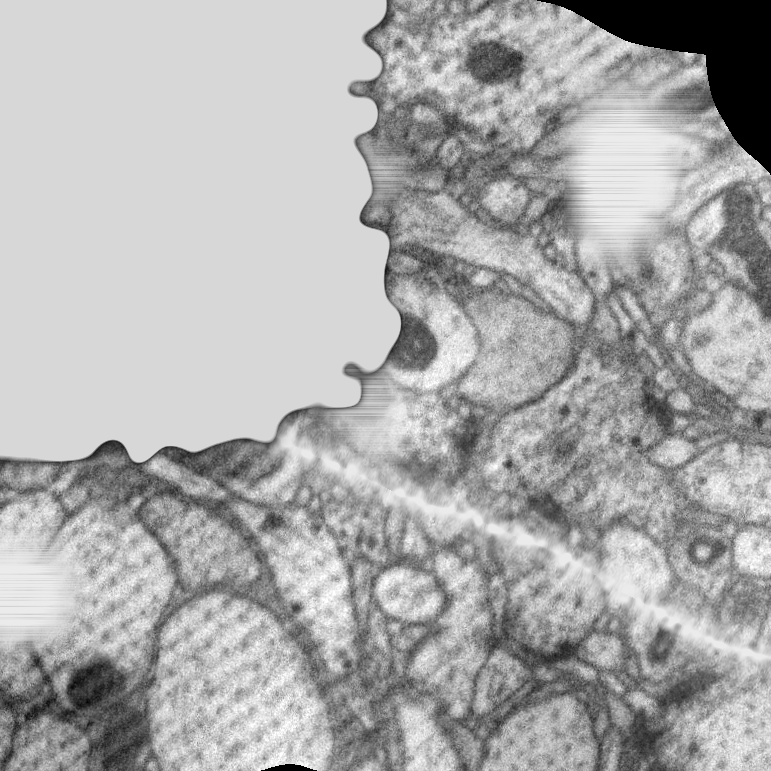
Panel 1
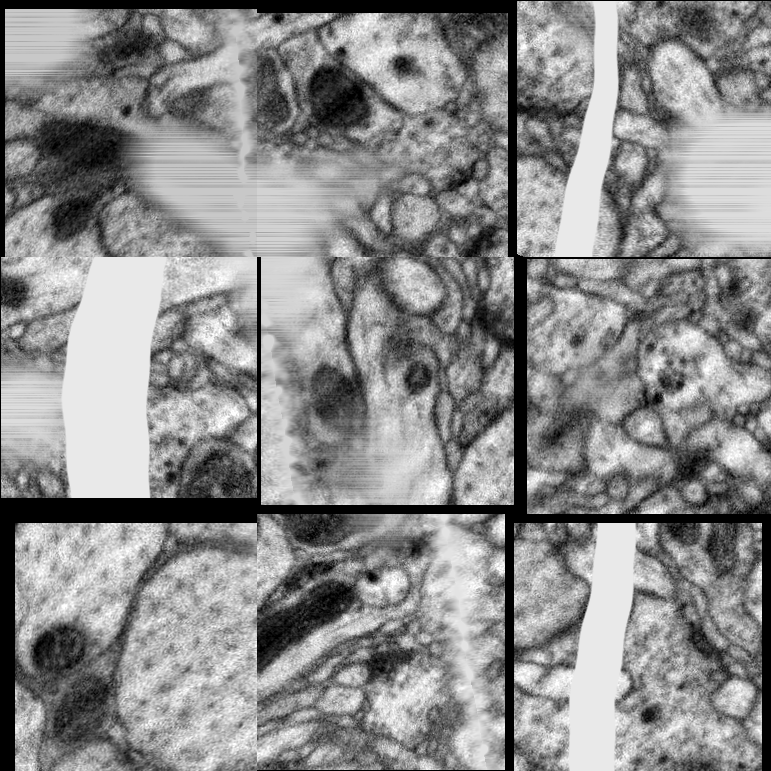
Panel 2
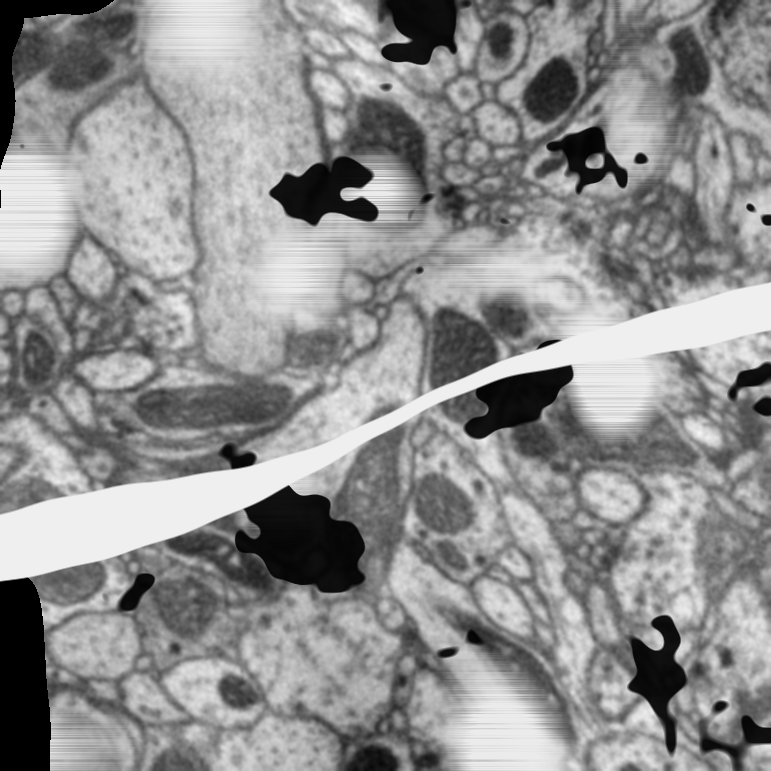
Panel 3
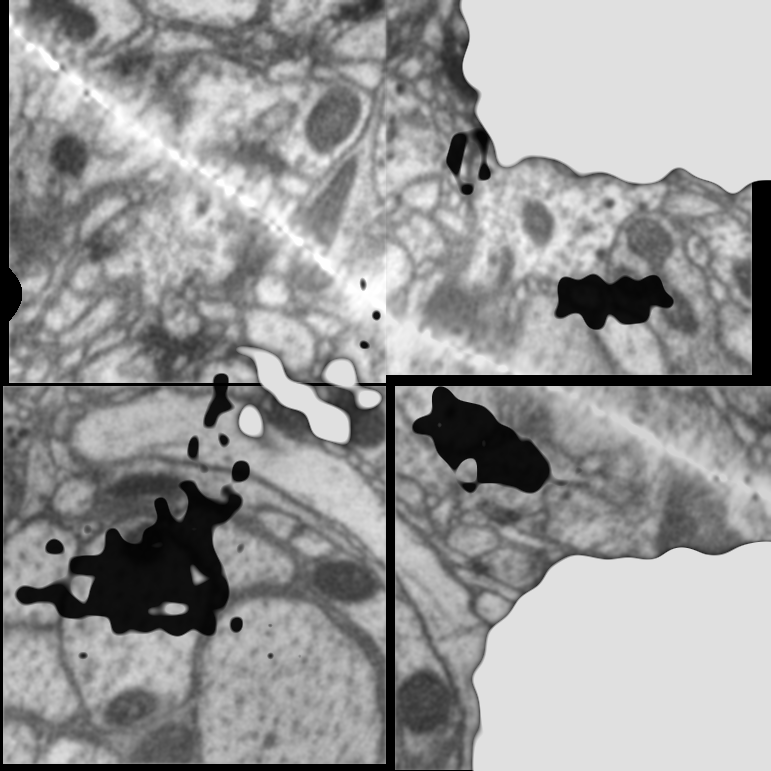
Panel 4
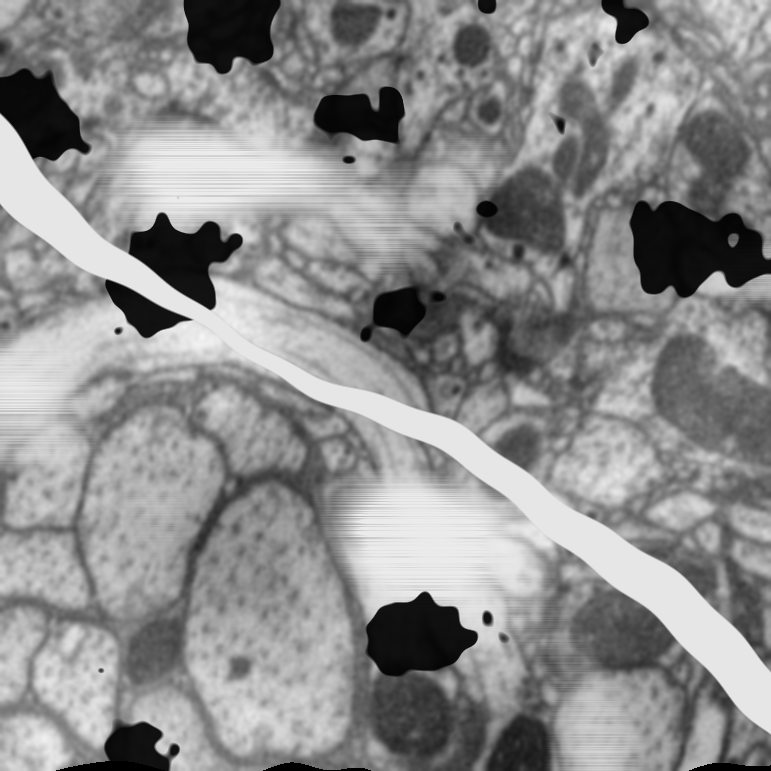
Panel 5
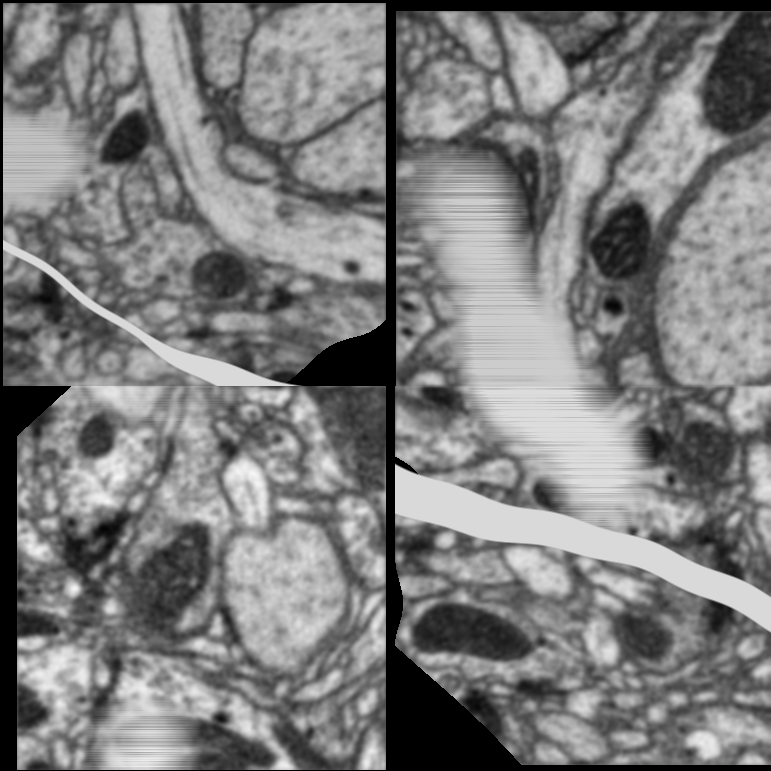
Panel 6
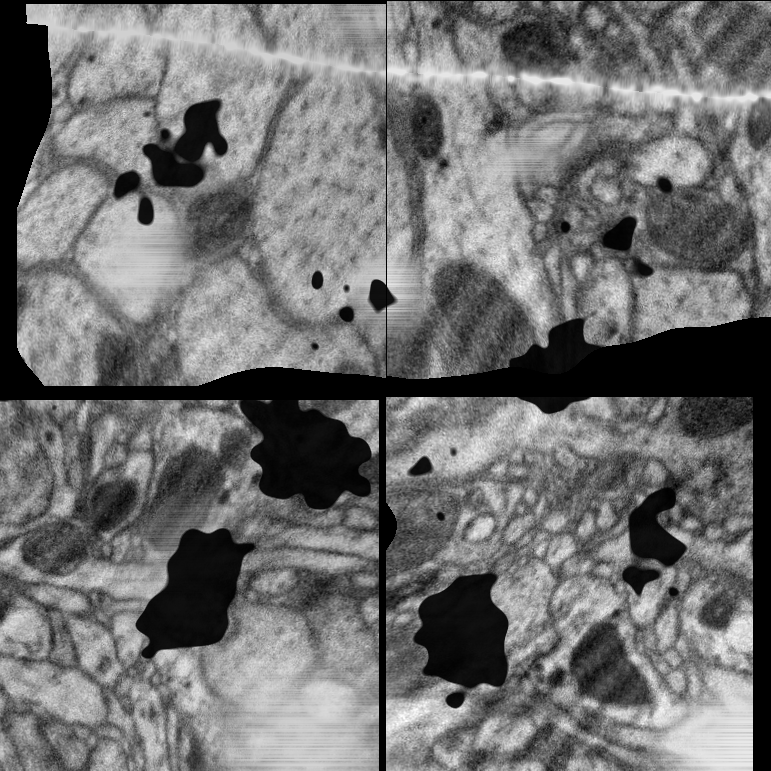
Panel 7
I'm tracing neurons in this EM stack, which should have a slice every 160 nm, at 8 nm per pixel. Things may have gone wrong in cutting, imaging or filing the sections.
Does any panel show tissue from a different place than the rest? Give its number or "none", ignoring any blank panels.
3

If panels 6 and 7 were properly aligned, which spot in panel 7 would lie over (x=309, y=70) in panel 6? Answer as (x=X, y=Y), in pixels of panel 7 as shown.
(x=222, y=85)

